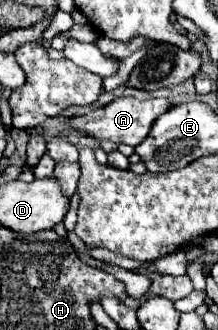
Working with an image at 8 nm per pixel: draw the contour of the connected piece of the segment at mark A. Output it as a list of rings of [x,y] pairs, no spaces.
[[[121,97],[121,99],[113,99],[109,105],[105,105],[103,109],[95,109],[77,117],[71,117],[71,121],[67,123],[67,127],[71,131],[79,131],[81,135],[89,135],[97,141],[113,141],[113,143],[125,143],[135,147],[137,143],[141,143],[153,121],[163,115],[167,109],[171,107],[169,99],[147,99],[147,101],[137,101],[133,97]]]

